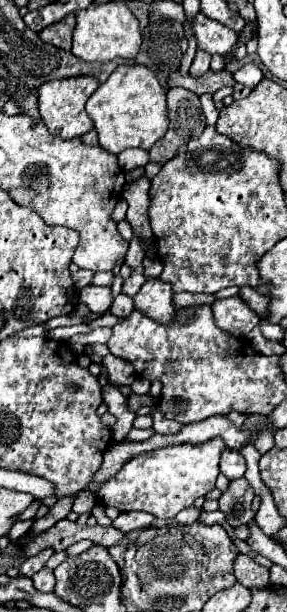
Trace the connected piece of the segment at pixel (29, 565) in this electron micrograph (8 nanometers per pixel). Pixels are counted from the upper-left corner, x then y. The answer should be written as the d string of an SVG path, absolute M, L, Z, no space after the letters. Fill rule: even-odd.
M43 549L43 553L37 553L35 557L29 557L23 561L23 565L19 567L19 573L21 575L27 575L27 577L33 577L41 567L43 563L53 555L53 549Z

